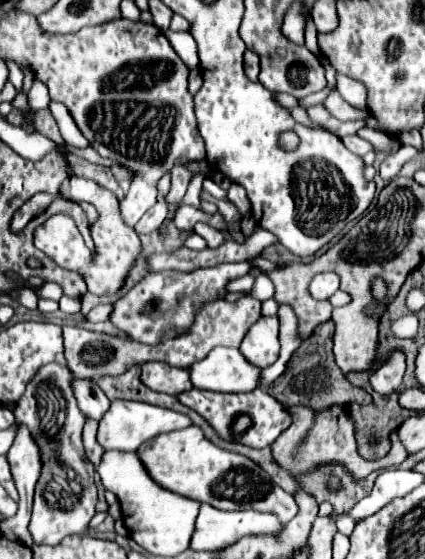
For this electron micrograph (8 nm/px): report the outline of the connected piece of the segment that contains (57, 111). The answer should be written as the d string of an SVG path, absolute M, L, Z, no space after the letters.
M50 102L50 112L52 112L52 116L54 116L56 122L58 122L58 128L60 128L62 138L64 138L70 146L76 146L76 148L86 148L86 146L88 146L88 140L80 134L78 126L74 124L72 116L66 112L64 104Z

